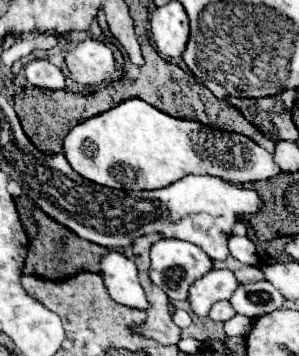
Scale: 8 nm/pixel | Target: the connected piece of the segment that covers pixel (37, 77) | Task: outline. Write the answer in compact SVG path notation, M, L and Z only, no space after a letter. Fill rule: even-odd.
M34 59L34 63L28 63L24 67L24 71L26 71L26 79L34 87L40 87L40 89L62 89L64 87L66 75L48 61Z

